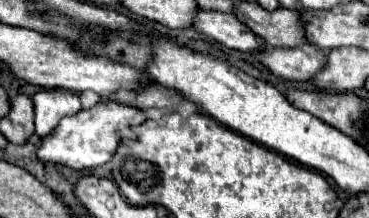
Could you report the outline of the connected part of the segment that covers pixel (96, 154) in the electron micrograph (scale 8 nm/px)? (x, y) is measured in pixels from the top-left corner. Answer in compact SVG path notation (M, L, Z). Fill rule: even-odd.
M103 100L89 110L79 110L73 116L65 116L51 134L41 138L37 144L37 158L43 162L61 164L73 170L95 168L111 160L111 154L117 150L121 138L135 138L131 132L133 126L145 120L145 112L135 110L133 106L123 106L113 100Z

